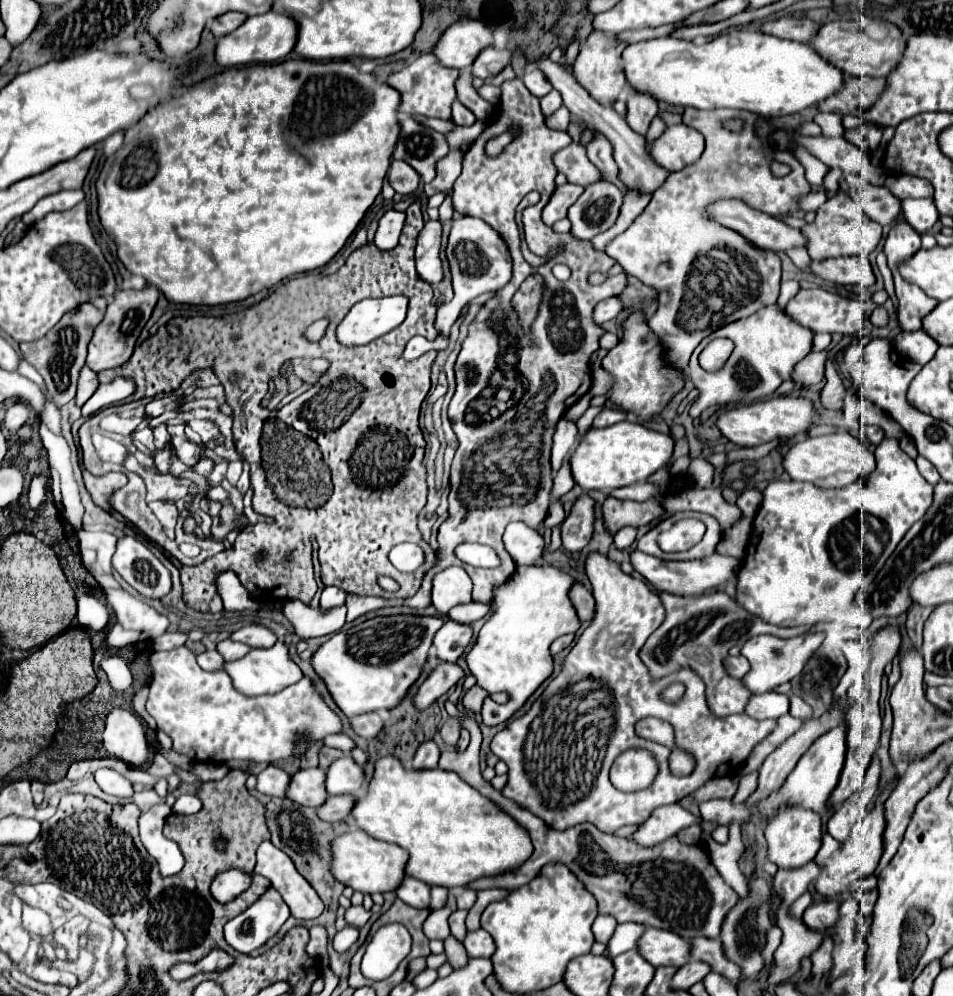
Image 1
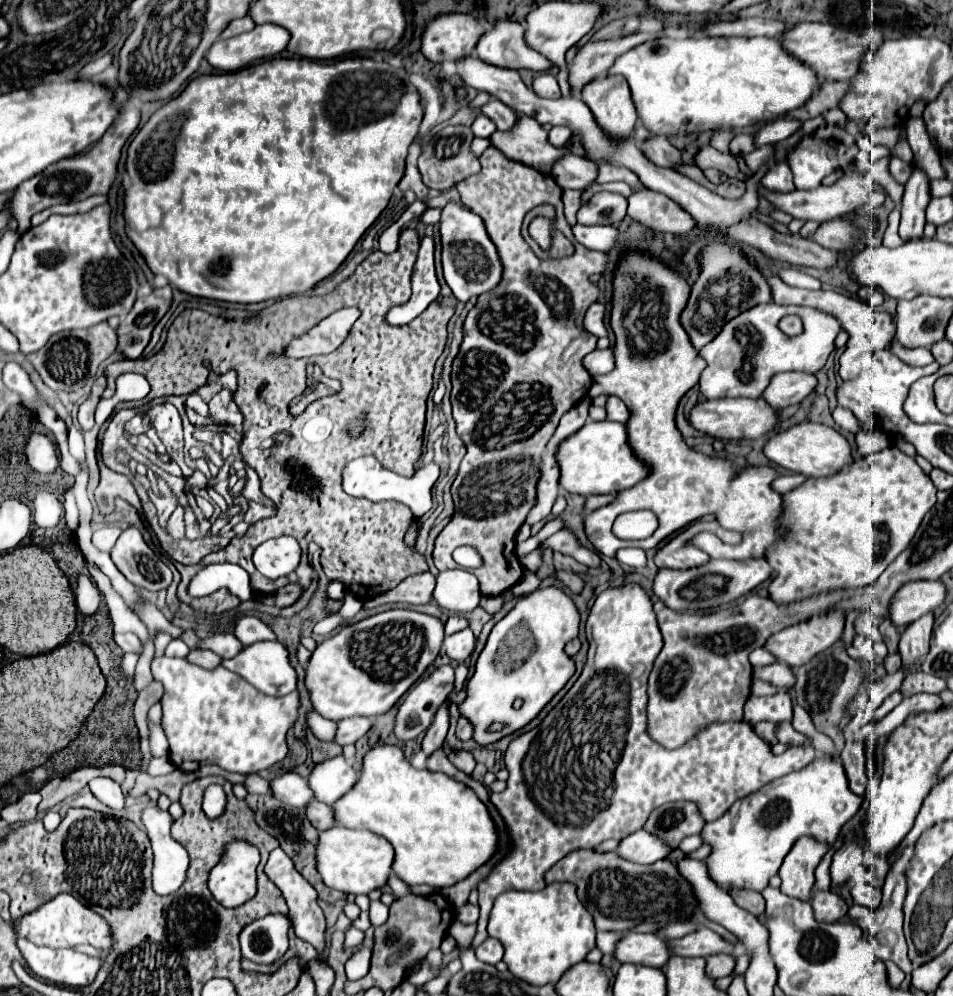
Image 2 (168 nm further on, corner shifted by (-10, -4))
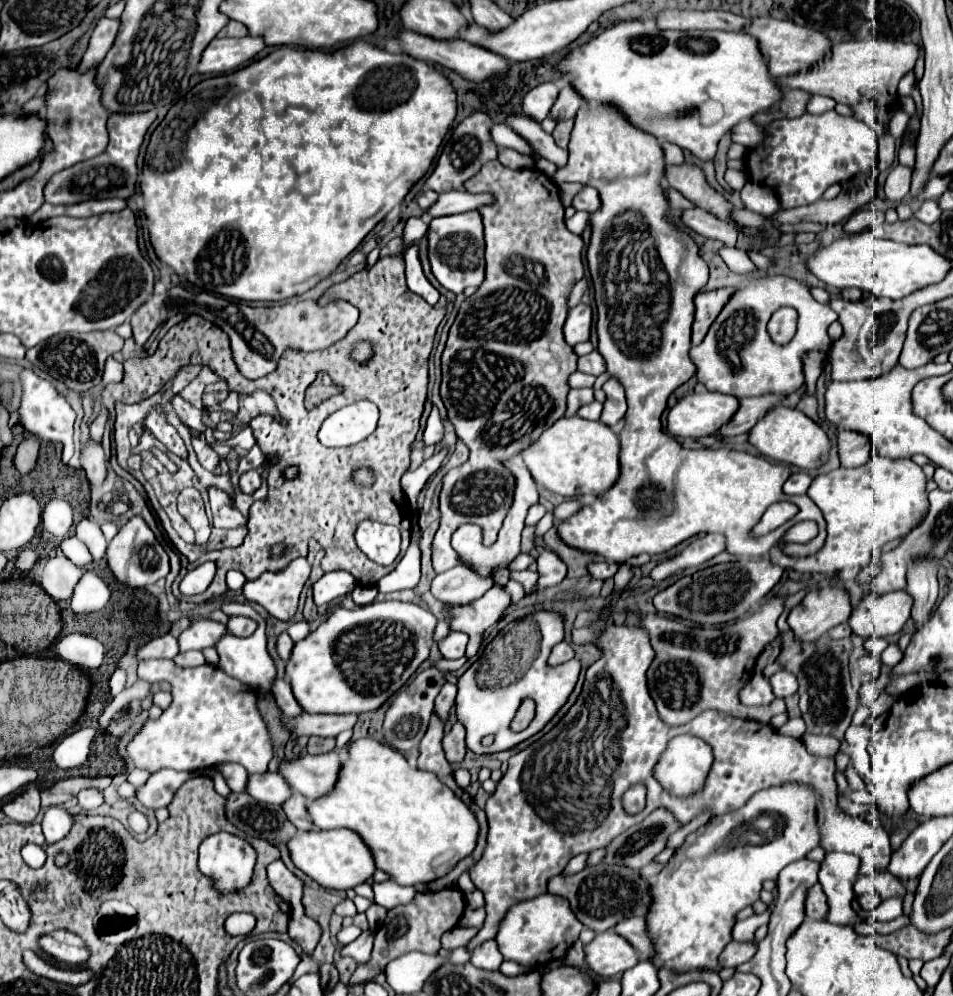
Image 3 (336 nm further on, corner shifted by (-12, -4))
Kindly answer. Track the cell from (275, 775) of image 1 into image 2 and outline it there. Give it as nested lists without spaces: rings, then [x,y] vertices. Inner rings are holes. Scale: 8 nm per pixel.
[[[247,774],[243,786],[245,786],[245,790],[247,790],[249,794],[271,794],[271,790],[269,790],[269,780],[263,780],[263,778],[257,776],[257,774]]]

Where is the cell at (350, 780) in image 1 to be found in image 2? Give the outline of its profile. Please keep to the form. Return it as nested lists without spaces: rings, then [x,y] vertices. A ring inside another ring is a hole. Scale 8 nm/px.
[[[335,756],[327,762],[315,764],[311,774],[307,776],[309,788],[313,790],[315,800],[323,804],[333,804],[357,782],[355,770],[347,764],[343,756]]]

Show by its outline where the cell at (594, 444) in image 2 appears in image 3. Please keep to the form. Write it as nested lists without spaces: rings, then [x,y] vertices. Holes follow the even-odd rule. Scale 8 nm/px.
[[[573,416],[557,420],[557,424],[543,432],[543,436],[523,452],[523,460],[535,482],[551,492],[557,492],[565,498],[587,494],[601,496],[613,488],[621,476],[619,448],[619,436],[607,424]]]

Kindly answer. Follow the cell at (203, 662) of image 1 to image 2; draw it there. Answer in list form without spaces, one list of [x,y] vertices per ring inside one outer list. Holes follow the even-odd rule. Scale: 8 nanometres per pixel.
[[[191,650],[187,654],[187,660],[195,666],[201,666],[201,668],[215,668],[221,664],[221,658],[211,650]]]

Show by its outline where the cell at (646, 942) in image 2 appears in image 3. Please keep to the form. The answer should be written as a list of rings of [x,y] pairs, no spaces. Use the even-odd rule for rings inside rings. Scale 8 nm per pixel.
[[[601,932],[585,946],[587,968],[597,976],[615,976],[639,962],[637,950],[617,932]]]

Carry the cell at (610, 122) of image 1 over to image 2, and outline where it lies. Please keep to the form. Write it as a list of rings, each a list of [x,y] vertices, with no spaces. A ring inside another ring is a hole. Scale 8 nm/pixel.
[[[497,20],[491,30],[487,30],[479,44],[475,46],[475,54],[501,68],[529,68],[529,70],[547,70],[553,64],[547,62],[545,56],[531,50],[525,44],[525,28],[513,20]]]

